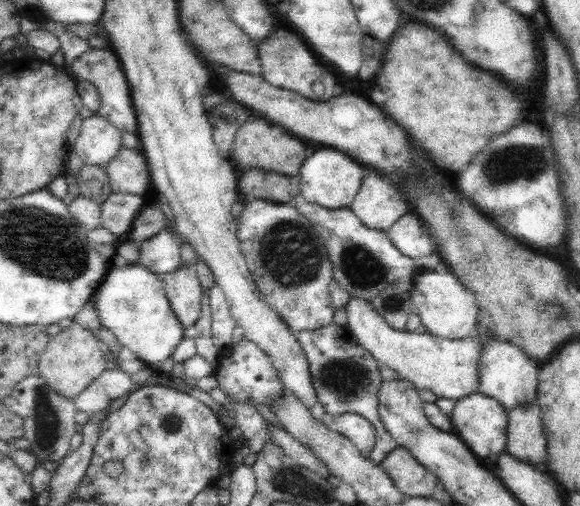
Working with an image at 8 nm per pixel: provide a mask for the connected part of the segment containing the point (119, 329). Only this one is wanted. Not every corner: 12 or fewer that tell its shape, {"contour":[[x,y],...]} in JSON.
{"contour":[[109,265],[101,326],[148,367],[185,338],[160,276]]}

